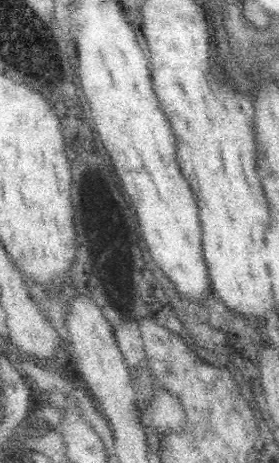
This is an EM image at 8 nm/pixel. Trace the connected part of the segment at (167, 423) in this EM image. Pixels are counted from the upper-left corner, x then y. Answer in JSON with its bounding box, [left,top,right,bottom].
[142,389,184,436]

